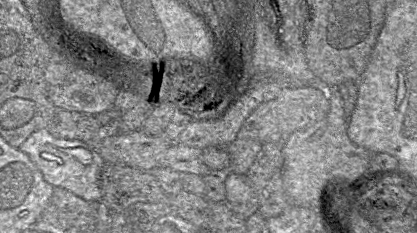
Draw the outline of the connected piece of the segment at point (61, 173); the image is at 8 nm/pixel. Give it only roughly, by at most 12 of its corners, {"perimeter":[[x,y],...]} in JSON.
{"perimeter":[[44,128],[19,149],[52,186],[102,199],[93,143]]}

